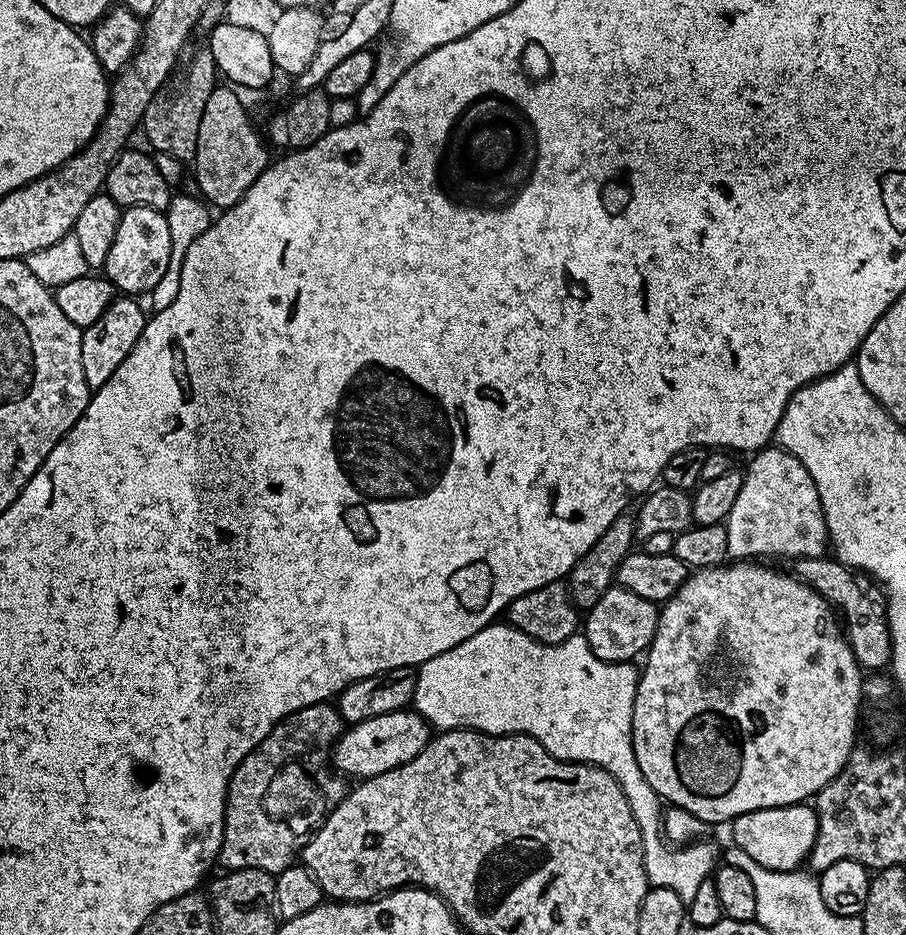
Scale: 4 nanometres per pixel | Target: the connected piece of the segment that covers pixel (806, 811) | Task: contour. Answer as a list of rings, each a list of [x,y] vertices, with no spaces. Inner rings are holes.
[[[807,803],[748,811],[736,816],[730,828],[735,847],[746,851],[759,865],[775,872],[797,871],[807,861],[817,840],[816,811]]]

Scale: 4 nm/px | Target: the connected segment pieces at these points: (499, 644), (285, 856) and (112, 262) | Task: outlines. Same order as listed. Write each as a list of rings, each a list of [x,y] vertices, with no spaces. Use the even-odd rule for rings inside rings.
[[[493,622],[478,630],[474,638],[458,642],[454,650],[445,650],[419,665],[411,707],[436,730],[471,728],[473,732],[487,732],[490,736],[533,736],[554,758],[570,760],[574,764],[592,764],[595,768],[606,770],[606,774],[618,782],[622,794],[626,794],[630,814],[634,814],[634,822],[638,822],[649,885],[674,890],[674,894],[678,894],[686,906],[694,894],[698,894],[698,886],[702,886],[702,882],[715,873],[718,852],[716,856],[715,846],[707,842],[673,846],[665,839],[662,831],[662,801],[650,782],[646,782],[646,774],[642,774],[642,766],[638,766],[632,745],[637,679],[638,668],[635,663],[611,664],[598,658],[582,634],[572,636],[561,644],[543,644],[522,634],[522,630],[507,622]]]
[[[328,702],[306,706],[301,712],[295,712],[290,720],[270,730],[270,734],[262,738],[257,748],[246,754],[230,778],[224,803],[224,837],[218,857],[219,863],[225,864],[225,869],[257,868],[275,874],[289,867],[295,861],[292,859],[295,856],[297,859],[298,853],[312,839],[324,819],[344,801],[345,781],[331,767],[326,766],[326,753],[342,731],[339,707]]]
[[[150,206],[125,208],[120,213],[118,234],[114,234],[114,243],[110,254],[106,254],[103,275],[115,286],[120,294],[151,294],[158,286],[166,266],[170,266],[170,222],[164,212]]]

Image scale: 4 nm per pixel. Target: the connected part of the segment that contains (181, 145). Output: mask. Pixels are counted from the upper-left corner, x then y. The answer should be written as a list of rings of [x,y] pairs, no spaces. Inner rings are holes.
[[[206,44],[201,45],[201,48],[196,49],[189,58],[184,76],[184,88],[167,112],[160,111],[159,103],[156,102],[153,102],[146,110],[142,128],[155,153],[168,154],[183,164],[193,163],[197,152],[198,129],[202,114],[204,114],[210,94],[218,85],[219,78],[220,73],[211,50]]]

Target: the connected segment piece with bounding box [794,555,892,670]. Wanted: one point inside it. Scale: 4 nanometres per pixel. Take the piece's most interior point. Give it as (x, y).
(854, 594)

